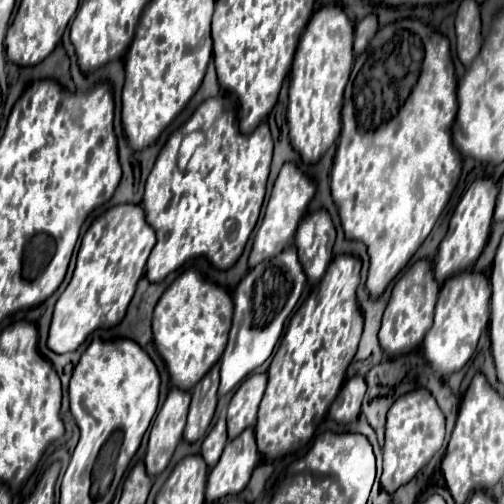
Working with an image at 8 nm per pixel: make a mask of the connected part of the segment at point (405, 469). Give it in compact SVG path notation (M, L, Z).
M418 388L402 398L398 398L388 410L386 422L386 442L384 442L384 472L382 488L392 494L398 486L410 482L418 470L422 470L430 458L440 450L444 442L444 414L436 398L426 390Z

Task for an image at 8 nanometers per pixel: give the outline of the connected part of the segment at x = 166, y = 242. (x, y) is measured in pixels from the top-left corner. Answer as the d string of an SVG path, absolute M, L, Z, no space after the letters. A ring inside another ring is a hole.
M208 98L202 102L192 118L166 140L146 180L141 205L158 238L146 264L146 278L160 282L196 256L206 256L220 270L230 268L242 254L260 216L270 160L272 136L268 124L260 124L252 134L242 134L236 112L228 108L224 98ZM198 128L210 140L210 152L200 152L198 156L202 158L192 158L186 174L182 174L176 168L180 140Z

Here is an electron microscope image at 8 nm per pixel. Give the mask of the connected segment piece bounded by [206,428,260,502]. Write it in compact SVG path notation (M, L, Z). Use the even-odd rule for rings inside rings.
M246 428L238 438L226 444L218 464L212 468L206 482L206 500L214 502L218 498L242 492L258 460L260 452L256 448L254 428Z

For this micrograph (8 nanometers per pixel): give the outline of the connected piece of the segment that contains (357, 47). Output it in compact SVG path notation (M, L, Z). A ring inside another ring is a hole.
M374 14L364 16L358 24L356 24L356 38L354 38L354 52L360 54L364 52L364 48L368 46L368 40L376 34L378 30L378 20Z

